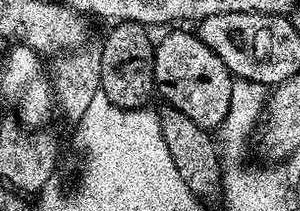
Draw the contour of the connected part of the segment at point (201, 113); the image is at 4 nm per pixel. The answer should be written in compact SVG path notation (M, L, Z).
M172 28L164 39L155 43L156 55L154 56L154 76L156 77L156 90L165 99L167 105L173 106L178 112L190 116L194 124L198 124L209 132L223 126L226 116L230 112L232 99L232 84L234 76L202 44L199 33L188 28Z

